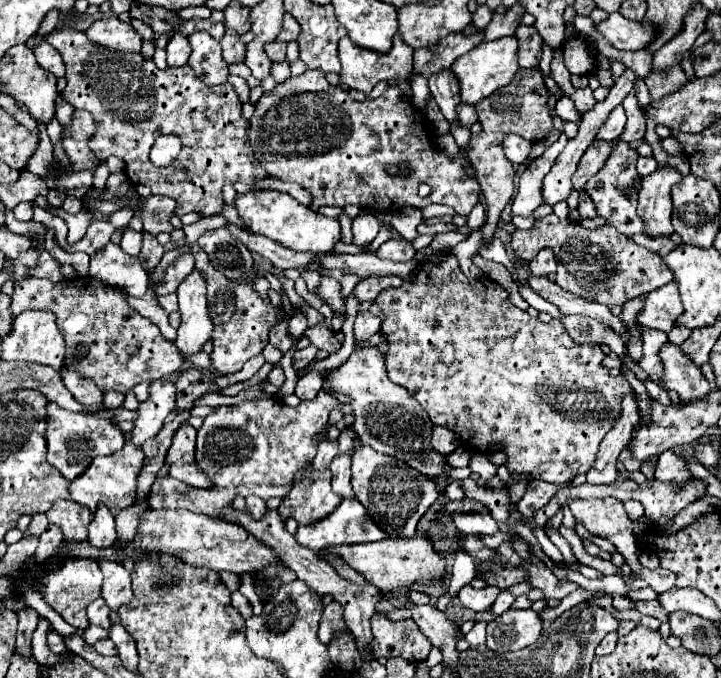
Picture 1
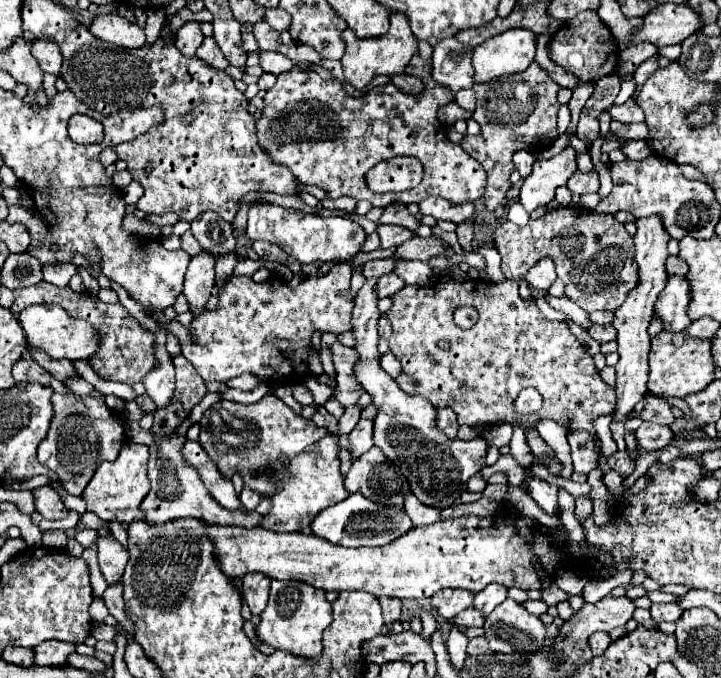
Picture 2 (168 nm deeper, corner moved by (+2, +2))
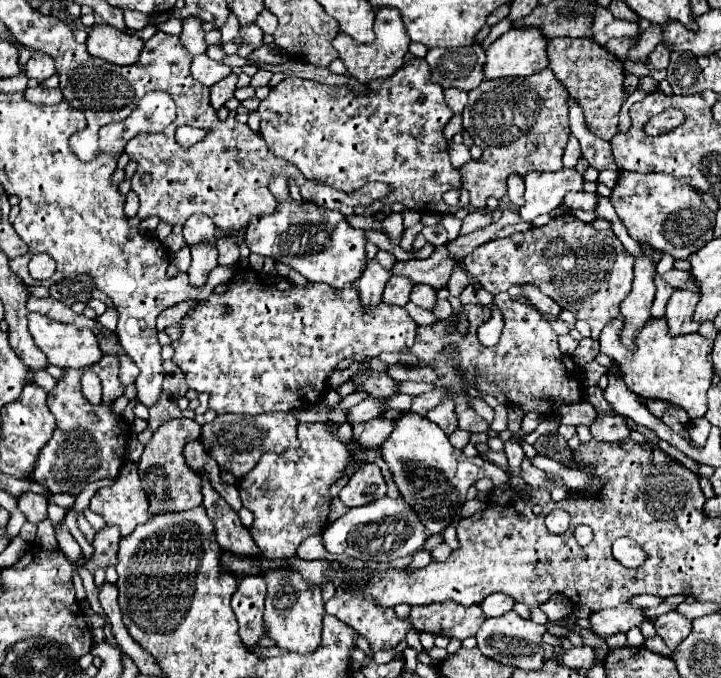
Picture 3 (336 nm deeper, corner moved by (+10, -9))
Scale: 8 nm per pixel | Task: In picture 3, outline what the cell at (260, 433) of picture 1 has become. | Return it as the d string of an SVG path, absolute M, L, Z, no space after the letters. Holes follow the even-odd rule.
M225 413L225 415L217 415L211 423L205 423L201 427L199 439L205 447L205 453L217 461L221 471L229 471L237 479L241 479L257 465L257 461L263 453L273 451L277 455L283 455L289 449L297 449L299 447L297 425L299 423L293 417L293 413L281 413L281 415L263 413L263 415L253 415L253 417Z

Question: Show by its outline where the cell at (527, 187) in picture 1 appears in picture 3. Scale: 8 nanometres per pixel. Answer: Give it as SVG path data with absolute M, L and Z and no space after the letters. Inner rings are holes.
M559 169L553 173L533 171L525 177L525 205L519 207L523 221L533 221L543 213L551 213L563 203L569 191L583 189L583 177L577 169Z

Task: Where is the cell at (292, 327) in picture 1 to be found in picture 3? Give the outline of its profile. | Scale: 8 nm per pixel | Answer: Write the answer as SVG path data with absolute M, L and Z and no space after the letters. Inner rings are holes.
M300 423L297 429L297 436L301 441L301 447L297 451L289 451L289 455L273 455L265 453L261 455L259 463L255 465L249 475L245 475L239 481L239 495L243 501L243 507L247 507L253 515L255 521L251 525L251 537L255 539L257 547L267 559L277 559L281 555L295 555L303 539L311 535L321 535L323 529L327 527L327 515L329 515L329 487L333 481L341 479L352 464L354 472L363 463L356 464L351 459L351 451L357 451L357 445L351 441L351 445L343 445L329 429L325 423Z

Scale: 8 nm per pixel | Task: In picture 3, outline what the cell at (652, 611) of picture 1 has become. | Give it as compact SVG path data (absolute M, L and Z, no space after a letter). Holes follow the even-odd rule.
M669 611L653 621L657 635L661 635L665 639L665 643L669 645L671 651L685 639L685 635L689 635L689 623L691 621L685 619L683 615L679 615L677 611Z

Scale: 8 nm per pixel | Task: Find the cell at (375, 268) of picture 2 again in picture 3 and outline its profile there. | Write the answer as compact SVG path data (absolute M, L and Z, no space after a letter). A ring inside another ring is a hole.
M435 249L429 259L397 261L391 269L391 275L403 275L415 283L427 283L435 289L441 289L447 287L447 279L455 263L455 259L447 259L447 249Z

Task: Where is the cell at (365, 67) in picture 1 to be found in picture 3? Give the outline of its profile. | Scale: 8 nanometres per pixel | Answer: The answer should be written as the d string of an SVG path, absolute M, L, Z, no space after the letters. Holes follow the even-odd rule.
M383 7L377 11L377 21L375 21L375 41L369 45L359 45L349 39L349 35L339 33L333 41L333 47L339 51L339 59L345 63L347 73L355 77L359 83L371 83L375 79L387 79L391 77L397 69L401 69L403 59L409 51L409 35L405 31L405 25L399 17L399 11L393 7Z

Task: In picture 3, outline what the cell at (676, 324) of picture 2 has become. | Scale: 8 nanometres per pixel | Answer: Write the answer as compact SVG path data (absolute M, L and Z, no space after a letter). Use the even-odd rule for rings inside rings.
M673 291L665 305L665 321L669 325L671 335L685 335L695 333L699 323L693 323L693 311L699 301L699 293L693 291Z

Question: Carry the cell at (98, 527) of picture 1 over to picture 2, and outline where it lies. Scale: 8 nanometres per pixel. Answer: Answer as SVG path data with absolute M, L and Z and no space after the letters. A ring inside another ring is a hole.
M113 536L99 538L99 568L109 586L121 582L125 564L127 564L127 550Z

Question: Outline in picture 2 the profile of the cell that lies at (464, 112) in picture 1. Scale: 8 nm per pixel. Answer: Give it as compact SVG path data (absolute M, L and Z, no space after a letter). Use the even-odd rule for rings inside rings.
M469 88L469 90L461 90L455 94L455 102L465 108L465 110L475 110L475 92Z

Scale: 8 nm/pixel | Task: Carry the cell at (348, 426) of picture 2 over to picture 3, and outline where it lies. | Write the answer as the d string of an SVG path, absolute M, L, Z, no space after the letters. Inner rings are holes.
M365 399L365 401L361 401L359 405L355 405L355 407L351 407L351 409L347 411L347 423L349 423L349 425L365 423L365 421L377 417L381 411L383 411L383 409L381 409L379 401L375 401L375 399Z

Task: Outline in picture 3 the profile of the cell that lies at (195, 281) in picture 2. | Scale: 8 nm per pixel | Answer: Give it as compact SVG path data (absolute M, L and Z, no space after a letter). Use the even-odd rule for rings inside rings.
M201 245L201 247L191 247L191 267L187 271L189 283L193 287L203 287L205 279L209 273L217 267L217 249L215 245Z

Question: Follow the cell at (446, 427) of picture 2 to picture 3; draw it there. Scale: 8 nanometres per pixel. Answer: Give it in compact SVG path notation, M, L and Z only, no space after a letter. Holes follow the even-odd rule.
M441 403L441 407L427 413L427 419L435 421L445 431L445 435L451 435L457 429L457 417L453 413L453 403Z

